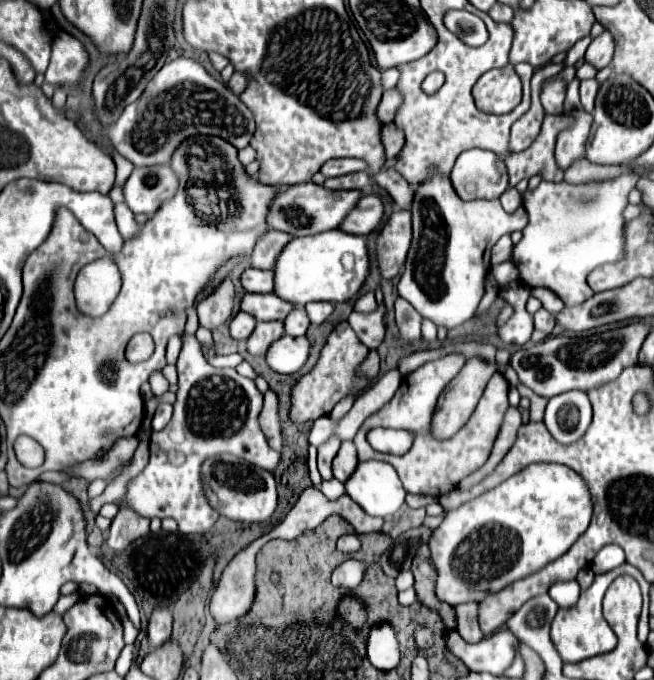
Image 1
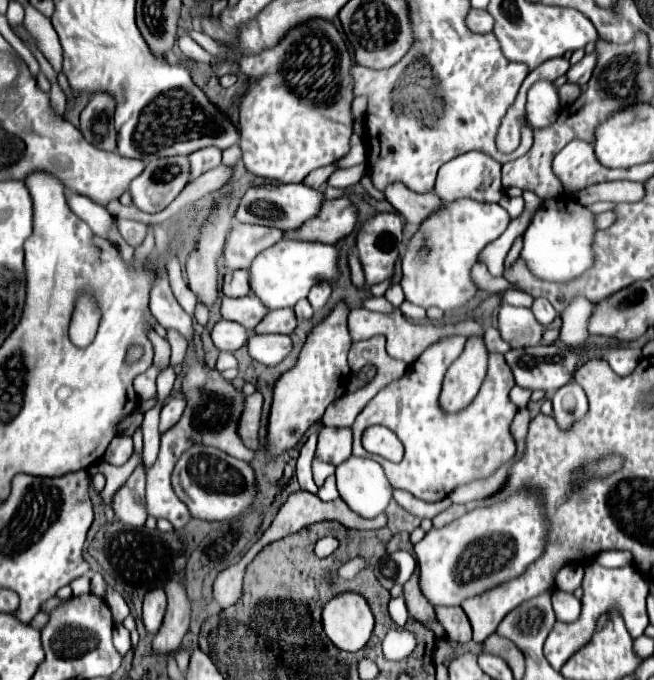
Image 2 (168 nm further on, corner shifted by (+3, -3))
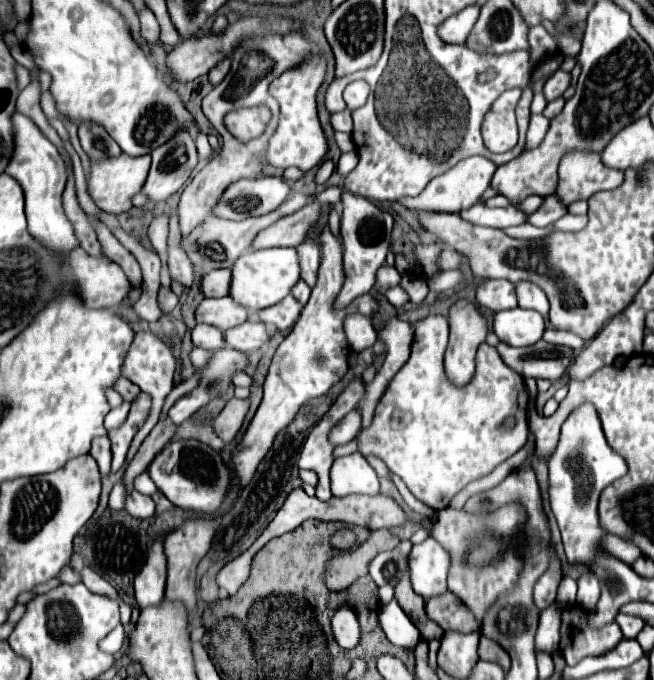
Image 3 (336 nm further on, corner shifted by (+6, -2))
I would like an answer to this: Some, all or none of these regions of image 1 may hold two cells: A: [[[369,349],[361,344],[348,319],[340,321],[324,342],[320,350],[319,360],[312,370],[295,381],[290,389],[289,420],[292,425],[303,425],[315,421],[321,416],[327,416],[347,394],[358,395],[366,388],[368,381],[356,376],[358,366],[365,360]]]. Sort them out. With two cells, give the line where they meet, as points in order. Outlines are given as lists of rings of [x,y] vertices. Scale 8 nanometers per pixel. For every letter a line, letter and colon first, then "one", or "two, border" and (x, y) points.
A: one

